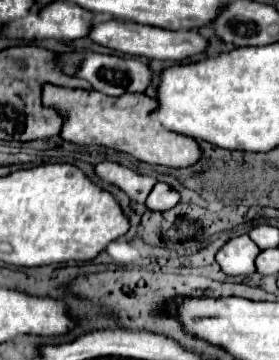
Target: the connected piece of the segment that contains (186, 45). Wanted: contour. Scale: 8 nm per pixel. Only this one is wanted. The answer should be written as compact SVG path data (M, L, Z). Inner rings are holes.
M108 19L108 21L98 21L90 27L88 37L108 49L134 55L134 57L148 57L148 59L162 59L162 61L182 61L186 57L192 57L196 53L202 53L208 45L204 37L200 37L196 31L168 31L162 27L152 27L152 25L142 25L134 21L118 21L118 19Z

